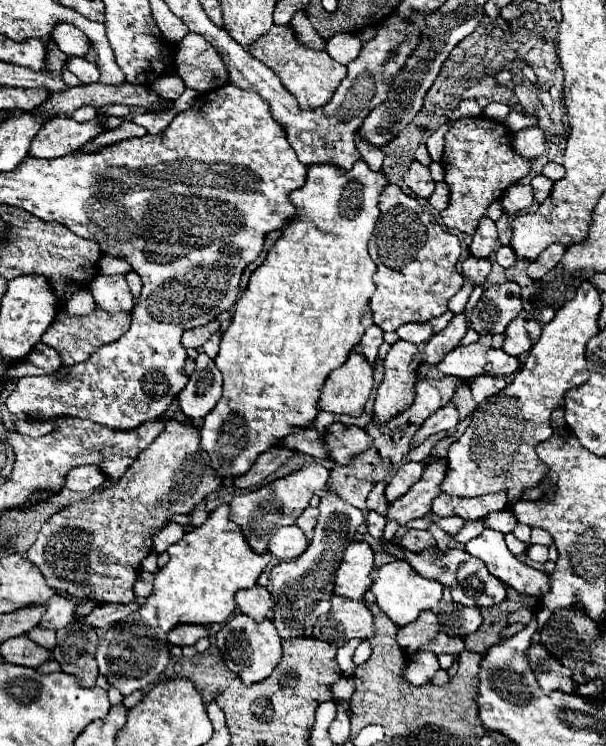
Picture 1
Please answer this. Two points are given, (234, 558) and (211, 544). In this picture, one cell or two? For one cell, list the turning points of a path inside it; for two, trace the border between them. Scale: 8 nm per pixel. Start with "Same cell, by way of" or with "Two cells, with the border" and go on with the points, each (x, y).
Same cell, by way of (222, 553)

